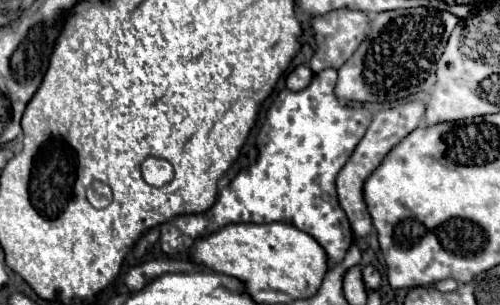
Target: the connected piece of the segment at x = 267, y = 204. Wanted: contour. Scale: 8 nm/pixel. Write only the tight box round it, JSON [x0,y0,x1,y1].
[161,71,371,265]

